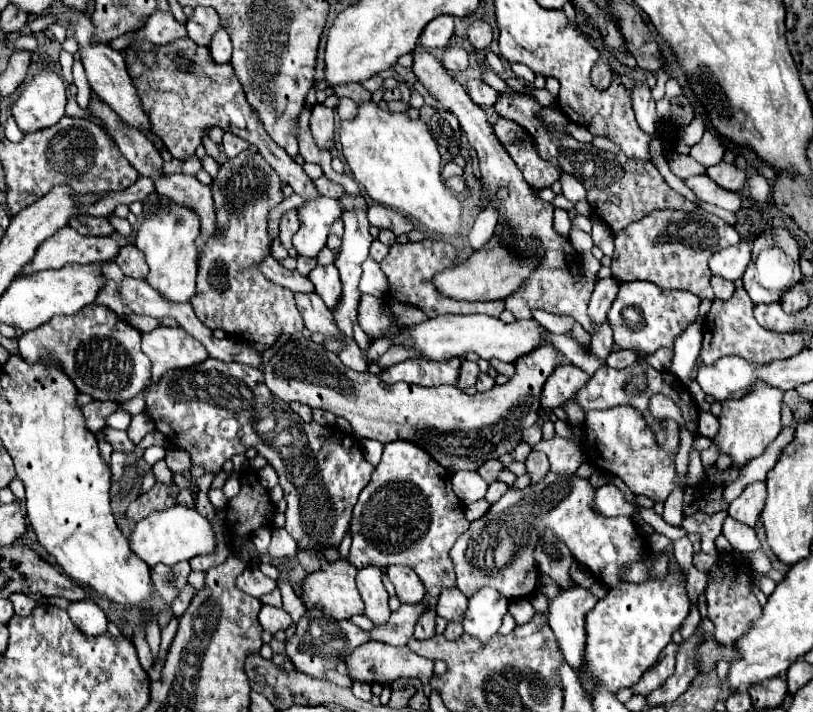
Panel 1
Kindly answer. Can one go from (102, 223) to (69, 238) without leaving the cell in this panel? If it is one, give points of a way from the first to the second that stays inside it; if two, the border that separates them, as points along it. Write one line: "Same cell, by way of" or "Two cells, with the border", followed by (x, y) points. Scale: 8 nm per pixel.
Two cells, with the border (69, 225), (72, 228), (75, 228), (81, 235), (84, 236), (106, 237), (112, 235)

